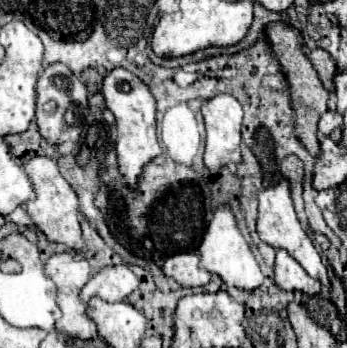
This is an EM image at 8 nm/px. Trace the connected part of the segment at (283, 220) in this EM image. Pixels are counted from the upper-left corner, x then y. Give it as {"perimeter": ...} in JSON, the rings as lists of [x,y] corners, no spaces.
{"perimeter":[[[282,179],[278,185],[272,185],[272,187],[258,193],[258,225],[256,225],[256,231],[258,231],[262,241],[266,241],[268,245],[272,245],[276,249],[286,249],[304,267],[304,271],[310,277],[320,279],[320,283],[324,287],[330,287],[330,281],[326,275],[326,265],[322,263],[320,253],[312,245],[312,241],[308,239],[308,235],[304,233],[304,229],[296,217],[296,211],[294,211],[292,199],[290,199],[290,185],[286,179]]]}

